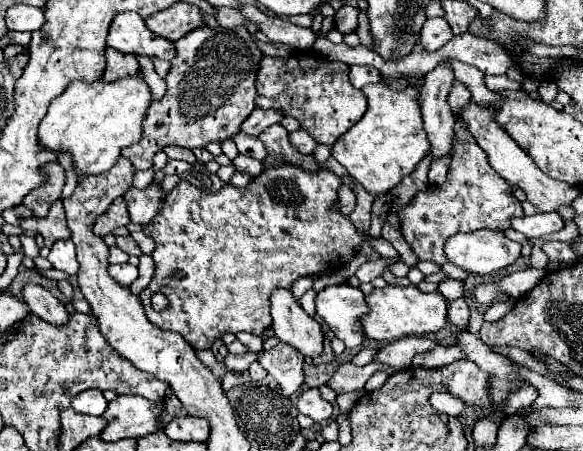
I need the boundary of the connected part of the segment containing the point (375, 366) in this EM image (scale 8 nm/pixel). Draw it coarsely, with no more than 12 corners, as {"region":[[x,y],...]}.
{"region":[[377,361],[357,367],[343,363],[329,379],[337,394],[361,389],[375,371],[389,375],[399,369]]}

